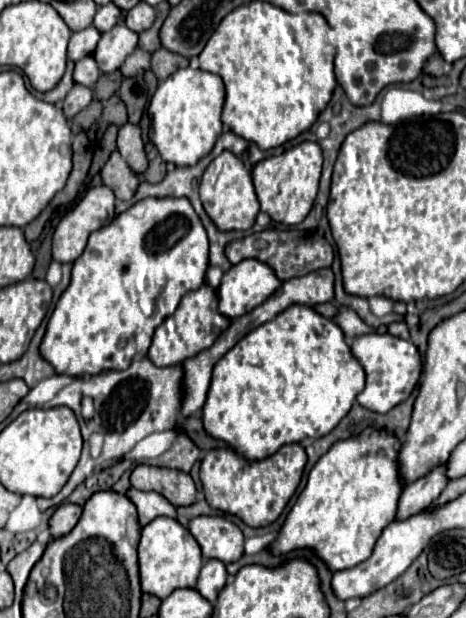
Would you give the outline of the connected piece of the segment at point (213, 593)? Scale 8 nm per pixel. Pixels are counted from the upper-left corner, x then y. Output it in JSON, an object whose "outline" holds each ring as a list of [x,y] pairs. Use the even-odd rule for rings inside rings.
{"outline":[[[208,560],[198,576],[198,584],[196,590],[208,600],[208,602],[216,602],[218,592],[224,588],[226,584],[226,566],[220,560]]]}

